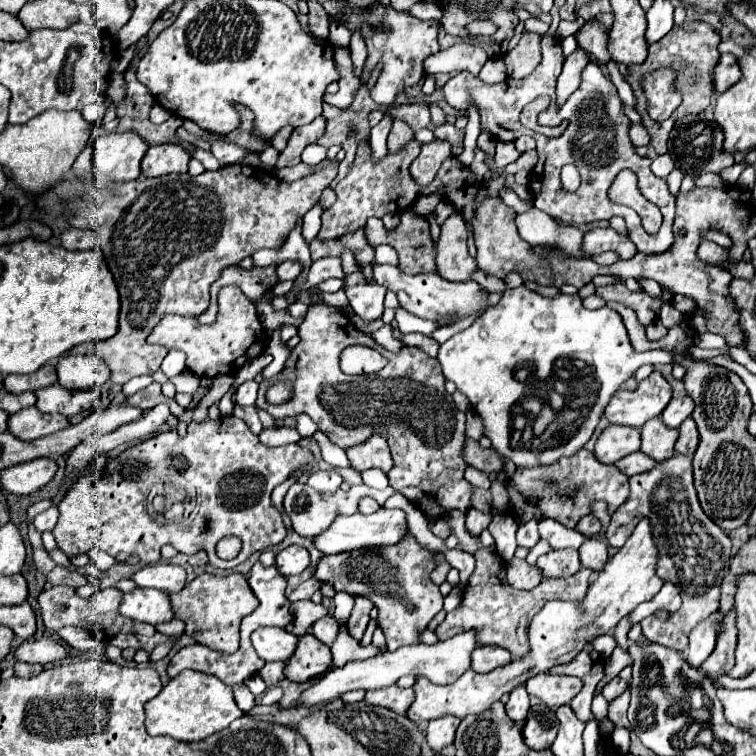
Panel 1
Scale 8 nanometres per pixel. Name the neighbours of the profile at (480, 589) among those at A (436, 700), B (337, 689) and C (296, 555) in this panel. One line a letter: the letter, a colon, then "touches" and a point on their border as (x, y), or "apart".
A: touches (540, 610)
B: touches (461, 632)
C: apart

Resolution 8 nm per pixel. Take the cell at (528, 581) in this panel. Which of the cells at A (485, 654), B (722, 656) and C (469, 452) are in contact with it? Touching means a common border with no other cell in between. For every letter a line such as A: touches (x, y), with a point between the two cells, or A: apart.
A: apart
B: apart
C: apart

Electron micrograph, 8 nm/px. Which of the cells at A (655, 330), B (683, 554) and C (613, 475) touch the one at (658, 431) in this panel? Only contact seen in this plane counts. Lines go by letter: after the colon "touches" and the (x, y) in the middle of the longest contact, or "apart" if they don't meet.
A: apart
B: touches (664, 459)
C: apart

